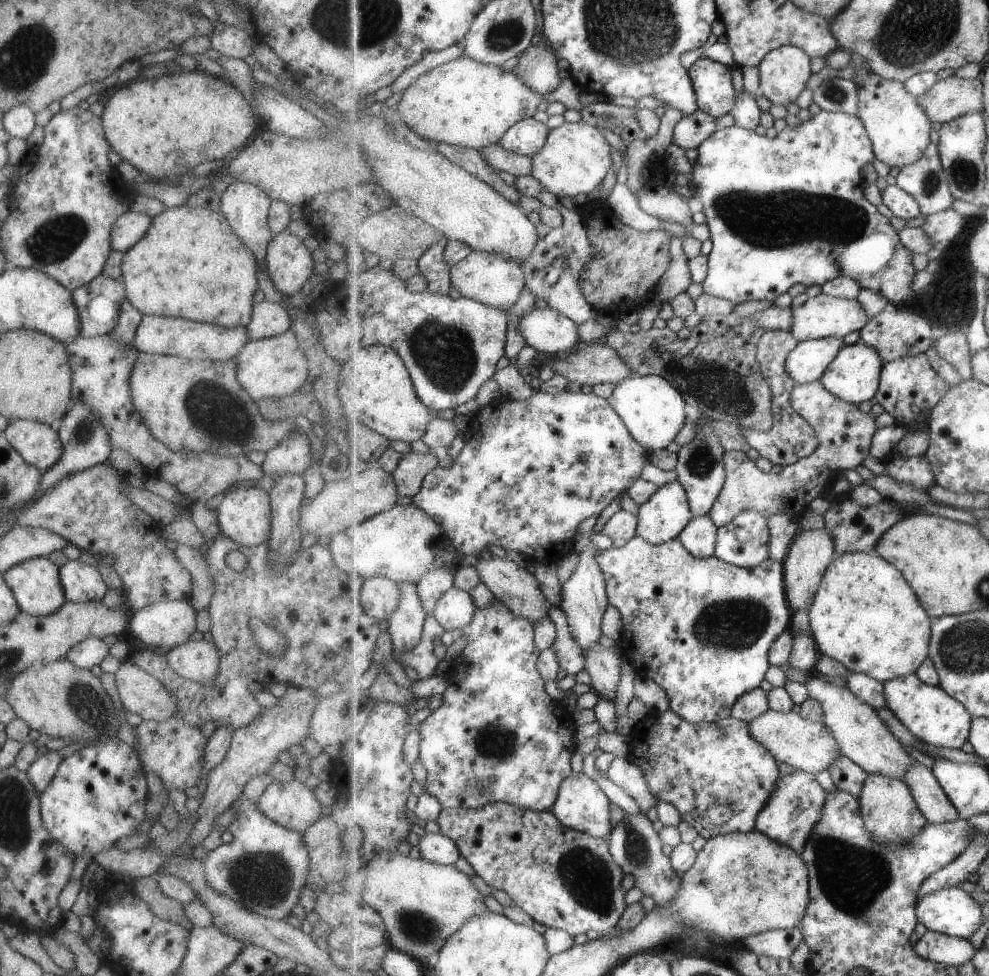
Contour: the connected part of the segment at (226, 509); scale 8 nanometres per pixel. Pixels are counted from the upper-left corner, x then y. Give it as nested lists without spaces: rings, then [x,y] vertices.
[[[233,488],[216,507],[217,526],[220,534],[245,547],[268,542],[270,534],[270,506],[268,495],[259,488]]]

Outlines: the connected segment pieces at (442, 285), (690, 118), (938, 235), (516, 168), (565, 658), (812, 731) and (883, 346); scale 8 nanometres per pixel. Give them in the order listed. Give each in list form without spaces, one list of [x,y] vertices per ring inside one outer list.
[[[443,236],[440,242],[433,244],[427,253],[418,259],[420,274],[429,282],[429,291],[435,294],[449,294],[451,292],[452,275],[451,267],[445,261],[445,250],[449,240]]]
[[[707,112],[687,114],[675,128],[674,143],[684,150],[699,149],[717,131],[716,119]]]
[[[951,207],[945,211],[924,216],[924,220],[921,228],[935,242],[936,247],[945,246],[959,236],[965,228],[965,217],[963,218],[955,208]]]
[[[500,143],[489,144],[481,149],[480,153],[483,160],[497,171],[510,173],[515,178],[531,175],[531,157],[510,152]]]
[[[551,606],[549,617],[558,627],[557,640],[553,644],[553,650],[561,662],[561,669],[567,674],[575,676],[585,669],[585,655],[581,646],[573,639],[569,620],[565,610],[560,607]]]
[[[770,709],[753,722],[749,722],[749,726],[752,736],[763,744],[777,761],[787,763],[800,771],[812,774],[829,771],[829,768],[844,756],[839,742],[833,736],[833,730],[829,730],[824,721],[811,722],[797,712],[778,712]]]
[[[889,302],[886,308],[873,317],[860,331],[860,341],[864,345],[879,351],[885,364],[901,358],[927,353],[933,346],[933,332],[931,324],[923,316],[917,316],[906,305],[899,306]]]

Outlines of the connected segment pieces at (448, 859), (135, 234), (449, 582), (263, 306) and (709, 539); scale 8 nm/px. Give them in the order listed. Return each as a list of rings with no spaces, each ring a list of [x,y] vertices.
[[[427,832],[418,842],[420,854],[427,861],[454,865],[462,857],[457,842],[441,832]]]
[[[130,209],[121,214],[111,226],[111,234],[109,234],[111,251],[125,253],[129,250],[141,239],[141,236],[145,235],[149,224],[151,224],[151,219],[146,214],[139,214]]]
[[[433,568],[429,570],[419,582],[419,592],[423,598],[423,604],[427,608],[429,615],[433,615],[435,610],[435,602],[439,602],[441,594],[453,588],[455,574],[447,568]]]
[[[263,300],[253,304],[246,330],[250,340],[260,340],[282,334],[290,327],[290,317],[283,304]]]
[[[710,515],[697,516],[680,535],[681,543],[697,558],[711,558],[716,555],[718,527]]]

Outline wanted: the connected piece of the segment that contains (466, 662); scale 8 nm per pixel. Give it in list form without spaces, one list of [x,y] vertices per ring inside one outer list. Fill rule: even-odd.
[[[493,598],[493,604],[486,610],[477,609],[477,614],[473,618],[473,622],[465,628],[461,628],[456,635],[461,635],[467,644],[463,646],[460,653],[460,662],[463,662],[463,667],[456,667],[454,670],[449,670],[448,687],[443,694],[442,705],[434,710],[434,712],[427,717],[420,724],[420,732],[422,741],[420,742],[419,759],[427,768],[427,790],[428,794],[435,796],[444,808],[463,808],[463,809],[477,809],[481,806],[486,806],[489,802],[507,802],[527,808],[527,810],[535,810],[535,812],[552,810],[555,802],[557,802],[561,784],[574,775],[573,773],[573,756],[577,750],[578,741],[576,740],[577,722],[574,719],[574,713],[569,708],[565,708],[559,704],[559,698],[551,697],[545,690],[545,678],[541,676],[537,662],[542,651],[539,650],[536,644],[535,627],[529,622],[527,618],[515,616],[509,608],[505,608],[505,604],[499,598]]]

